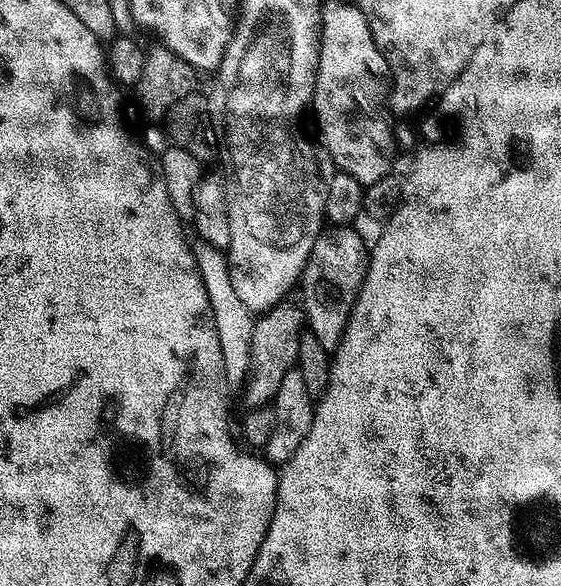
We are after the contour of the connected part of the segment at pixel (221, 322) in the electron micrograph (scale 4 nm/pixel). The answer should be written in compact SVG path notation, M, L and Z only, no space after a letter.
M201 242L195 243L193 250L196 266L200 270L200 278L204 282L204 290L208 290L208 302L212 306L216 334L220 334L220 354L224 354L224 374L227 385L231 389L241 389L250 371L250 343L256 319L255 313L251 312L248 306L244 306L244 302L240 302L236 289L232 287L227 253Z

